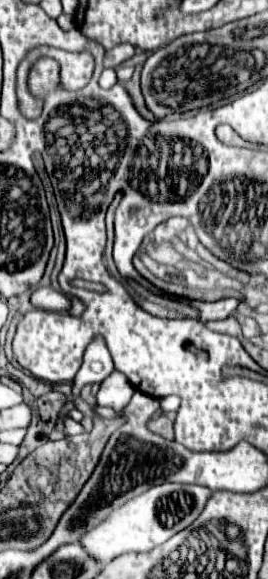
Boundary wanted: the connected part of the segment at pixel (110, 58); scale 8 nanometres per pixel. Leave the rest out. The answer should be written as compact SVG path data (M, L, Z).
M130 43L116 45L114 49L106 51L104 67L118 67L118 65L120 65L120 63L124 63L126 59L130 59L132 55L134 55L134 45L130 45Z

